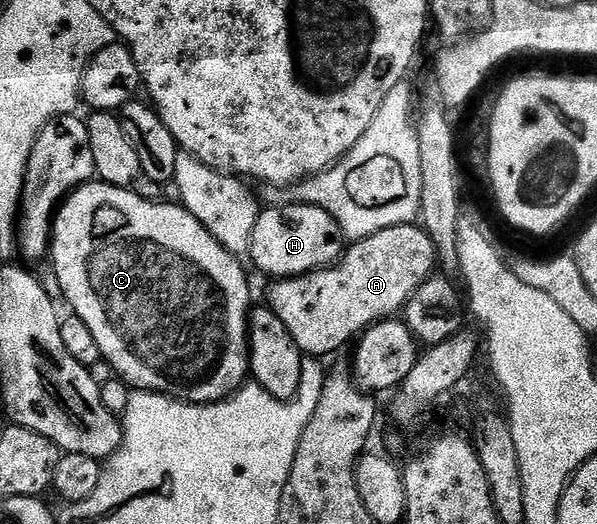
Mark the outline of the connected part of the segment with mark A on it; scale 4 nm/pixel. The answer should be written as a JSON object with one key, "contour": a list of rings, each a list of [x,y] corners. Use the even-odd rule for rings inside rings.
{"contour":[[[404,223],[403,225],[395,225],[391,229],[383,229],[377,231],[371,237],[366,239],[359,239],[350,242],[346,246],[342,256],[331,267],[324,267],[322,271],[313,271],[309,275],[297,275],[294,279],[278,279],[272,284],[273,288],[269,291],[269,299],[267,299],[267,306],[273,310],[275,317],[279,317],[279,321],[283,321],[283,325],[287,325],[287,333],[291,333],[291,337],[295,337],[295,345],[299,345],[302,356],[305,357],[326,357],[332,351],[337,351],[340,347],[345,347],[354,342],[362,333],[369,330],[375,323],[384,323],[385,320],[400,316],[405,309],[405,303],[410,297],[416,293],[421,285],[430,279],[438,266],[437,250],[433,248],[431,237],[425,231],[424,227],[414,225],[411,223]]]}

